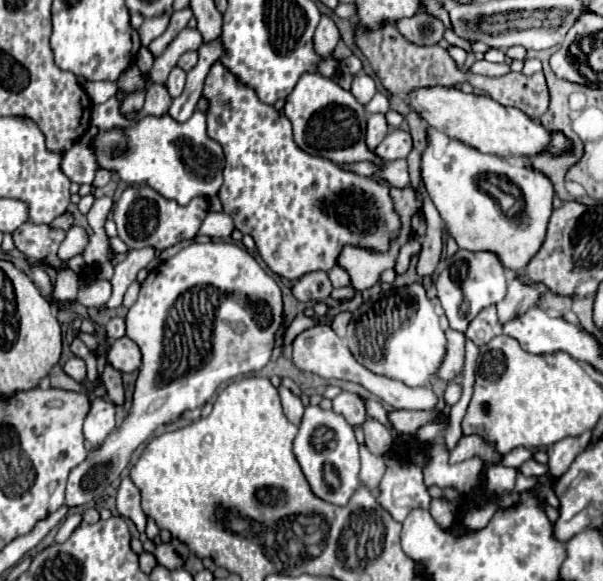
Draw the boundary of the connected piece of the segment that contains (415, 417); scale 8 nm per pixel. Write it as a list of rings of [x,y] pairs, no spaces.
[[[405,409],[391,411],[389,419],[395,425],[395,429],[399,429],[401,433],[411,433],[411,435],[423,425],[423,413],[417,413],[417,411],[405,411]]]

